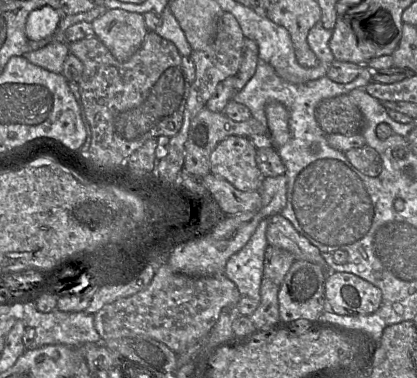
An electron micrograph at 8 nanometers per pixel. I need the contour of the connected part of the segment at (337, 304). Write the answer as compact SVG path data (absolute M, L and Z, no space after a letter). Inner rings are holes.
M329 271L325 298L328 309L338 315L369 315L380 307L382 292L352 273Z

